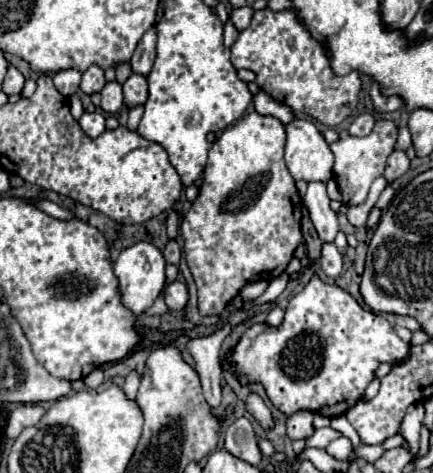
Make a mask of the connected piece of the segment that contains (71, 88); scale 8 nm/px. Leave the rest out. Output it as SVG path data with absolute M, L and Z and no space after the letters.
M68 68L68 70L60 70L54 74L54 86L58 88L58 92L62 96L72 96L76 90L78 90L78 84L80 84L80 70L76 68Z

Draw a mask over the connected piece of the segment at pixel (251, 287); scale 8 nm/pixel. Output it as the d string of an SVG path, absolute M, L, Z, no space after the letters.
M265 280L252 282L252 284L247 284L241 290L240 296L244 301L249 301L262 295L267 287L268 287L268 282L266 282Z

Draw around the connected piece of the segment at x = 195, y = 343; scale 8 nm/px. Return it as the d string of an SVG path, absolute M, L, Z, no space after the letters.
M224 324L224 328L220 328L218 332L188 342L188 350L196 362L196 372L204 388L204 398L212 408L218 408L222 402L220 346L228 336L228 332L230 332L230 324Z

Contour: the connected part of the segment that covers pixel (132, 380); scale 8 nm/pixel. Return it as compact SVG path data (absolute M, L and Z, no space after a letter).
M130 372L128 378L126 378L126 384L124 384L124 394L128 396L128 400L134 400L136 398L136 392L138 392L138 386L140 386L140 376L136 372Z

